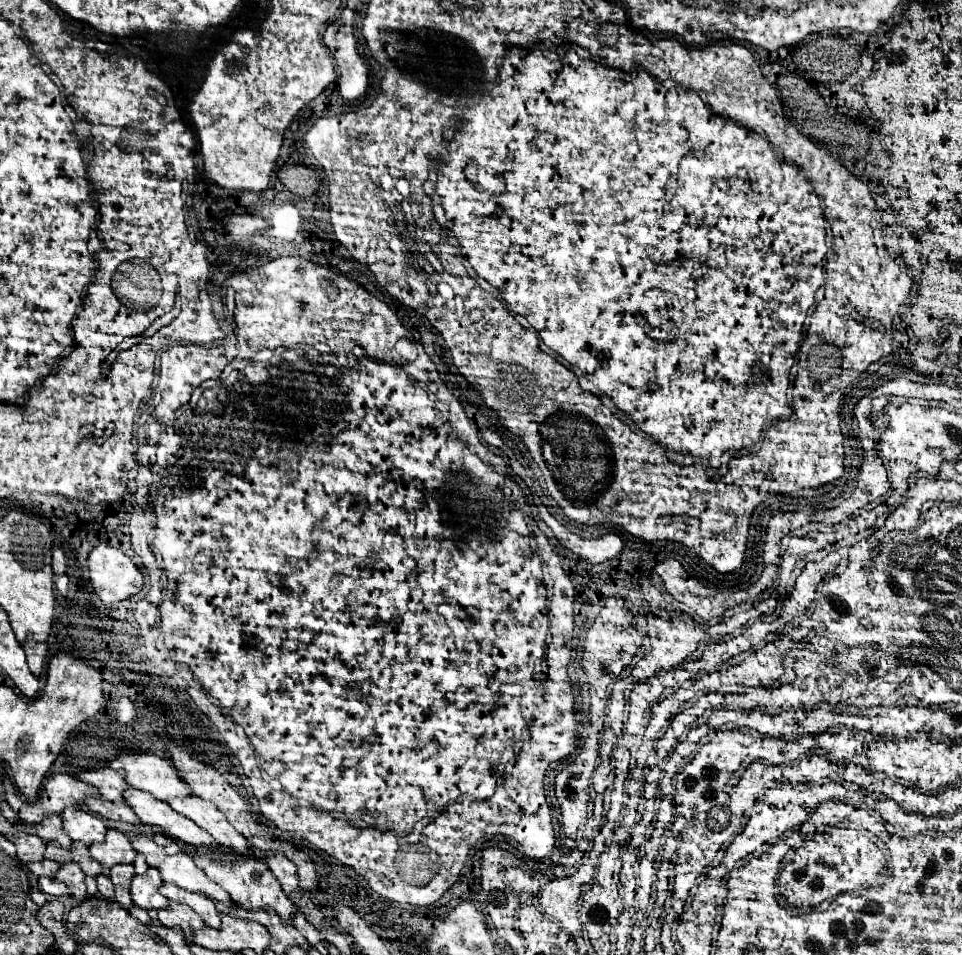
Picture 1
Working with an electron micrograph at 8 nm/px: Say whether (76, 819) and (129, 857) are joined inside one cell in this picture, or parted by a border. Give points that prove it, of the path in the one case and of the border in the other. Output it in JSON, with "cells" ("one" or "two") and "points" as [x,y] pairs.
{"cells":"two","points":[[88,846],[92,845],[94,842],[105,841],[108,830]]}

